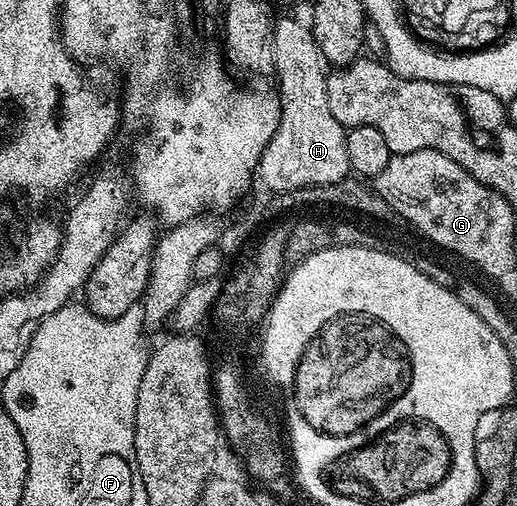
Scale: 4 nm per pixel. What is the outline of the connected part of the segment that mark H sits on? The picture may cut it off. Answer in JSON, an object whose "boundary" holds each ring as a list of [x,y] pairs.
{"boundary":[[[284,17],[275,22],[272,26],[272,68],[274,70],[274,81],[280,84],[280,93],[278,92],[278,100],[280,102],[280,122],[274,131],[274,135],[270,139],[270,143],[264,148],[264,154],[260,157],[258,166],[258,181],[261,181],[268,189],[273,189],[273,194],[285,194],[298,191],[302,188],[312,188],[315,185],[336,184],[340,180],[347,178],[350,173],[350,159],[346,155],[346,129],[345,126],[338,123],[338,119],[334,119],[334,115],[330,115],[330,103],[326,95],[326,65],[320,56],[320,50],[316,48],[316,41],[312,38],[312,30],[307,24],[304,25],[300,21],[295,21],[292,17]]]}

